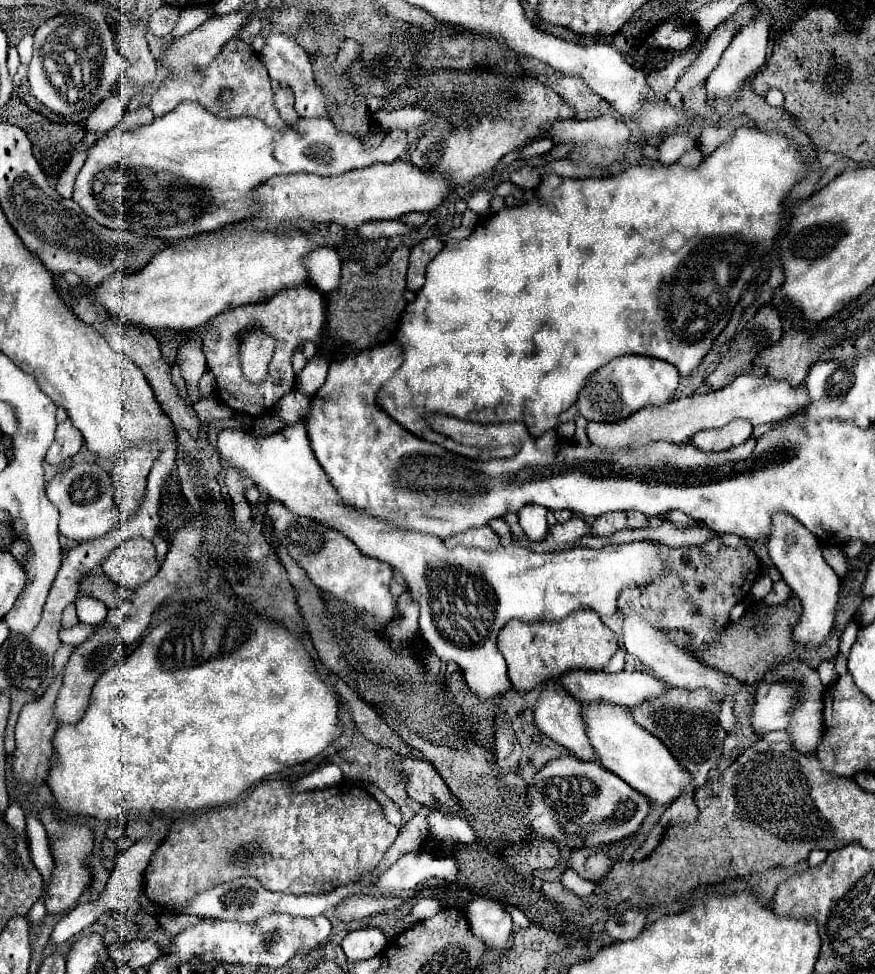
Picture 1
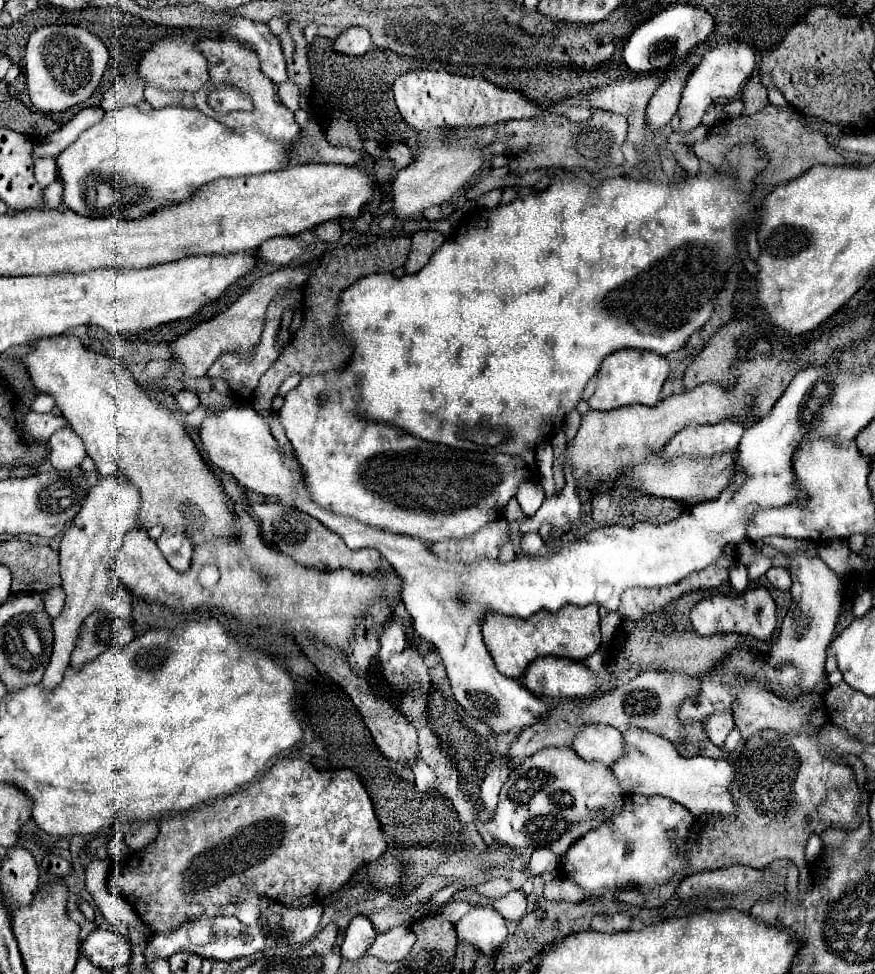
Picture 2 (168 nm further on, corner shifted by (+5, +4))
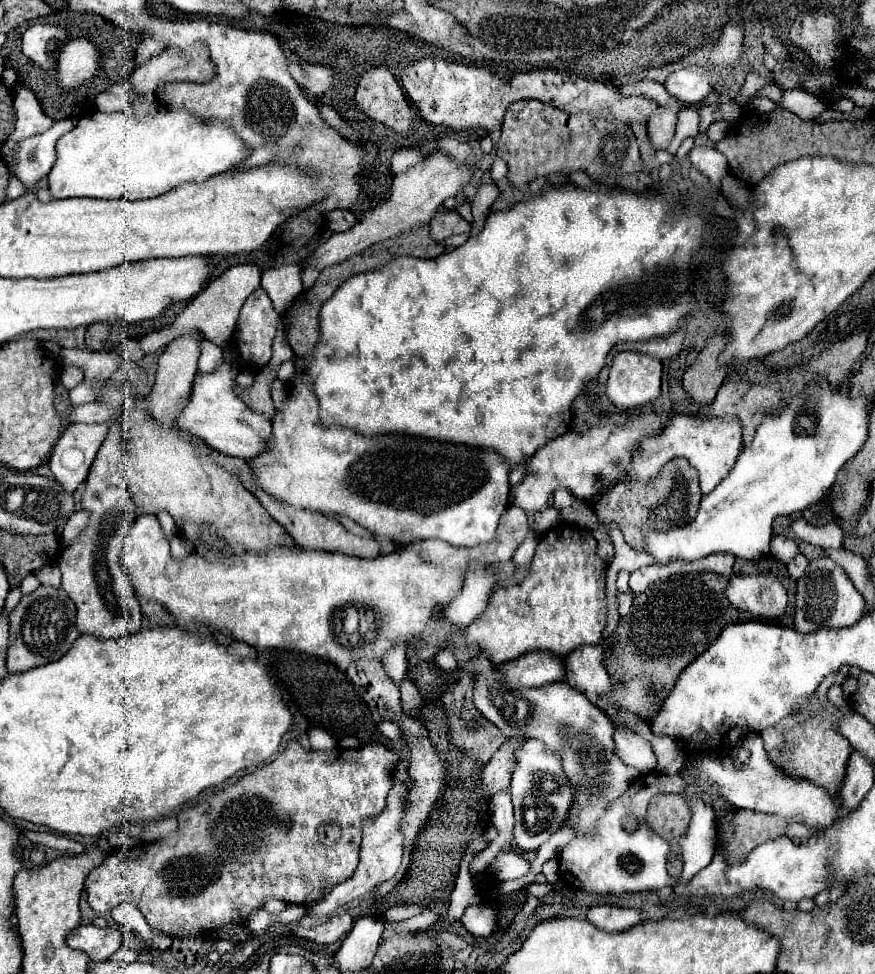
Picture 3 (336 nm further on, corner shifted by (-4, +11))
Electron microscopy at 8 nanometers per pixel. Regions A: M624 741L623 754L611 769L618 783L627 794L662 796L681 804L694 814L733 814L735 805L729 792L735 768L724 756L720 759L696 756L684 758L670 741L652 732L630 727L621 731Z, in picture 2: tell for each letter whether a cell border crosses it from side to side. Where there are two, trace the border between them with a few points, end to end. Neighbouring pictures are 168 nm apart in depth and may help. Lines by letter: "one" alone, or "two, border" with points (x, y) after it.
A: one

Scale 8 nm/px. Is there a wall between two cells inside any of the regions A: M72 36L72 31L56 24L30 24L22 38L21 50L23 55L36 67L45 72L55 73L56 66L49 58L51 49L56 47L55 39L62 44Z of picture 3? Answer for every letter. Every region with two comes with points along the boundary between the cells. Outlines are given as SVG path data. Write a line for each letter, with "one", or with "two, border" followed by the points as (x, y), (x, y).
A: one

